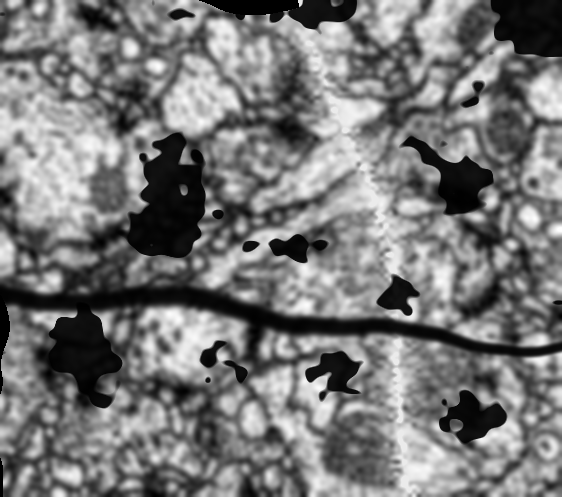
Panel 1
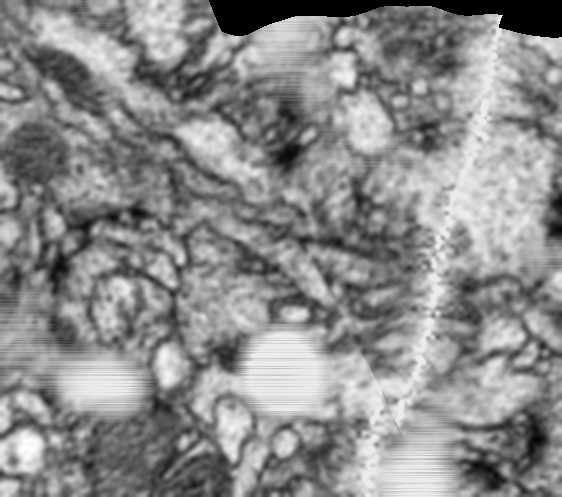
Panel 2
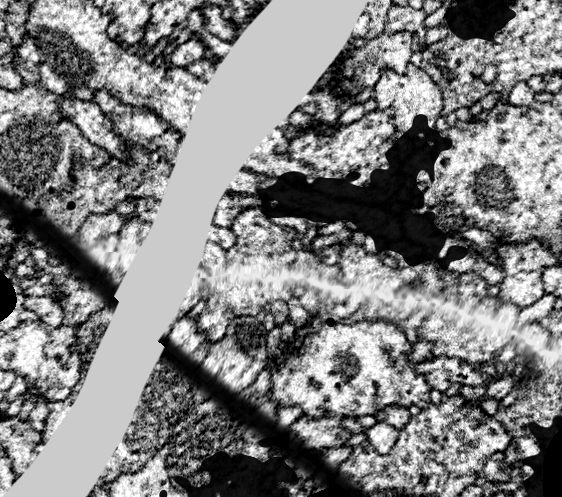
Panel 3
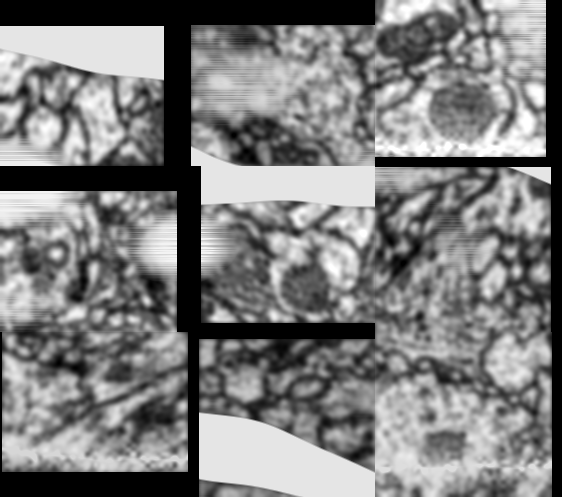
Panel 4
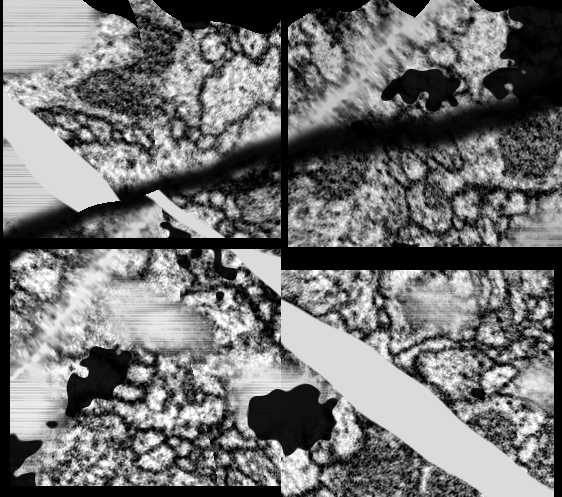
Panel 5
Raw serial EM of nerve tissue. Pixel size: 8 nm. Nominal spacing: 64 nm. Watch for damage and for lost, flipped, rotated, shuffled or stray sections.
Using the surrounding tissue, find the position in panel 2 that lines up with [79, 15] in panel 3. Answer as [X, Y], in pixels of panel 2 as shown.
[89, 42]

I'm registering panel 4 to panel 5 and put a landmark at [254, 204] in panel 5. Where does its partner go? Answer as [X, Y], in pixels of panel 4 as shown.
[230, 55]

